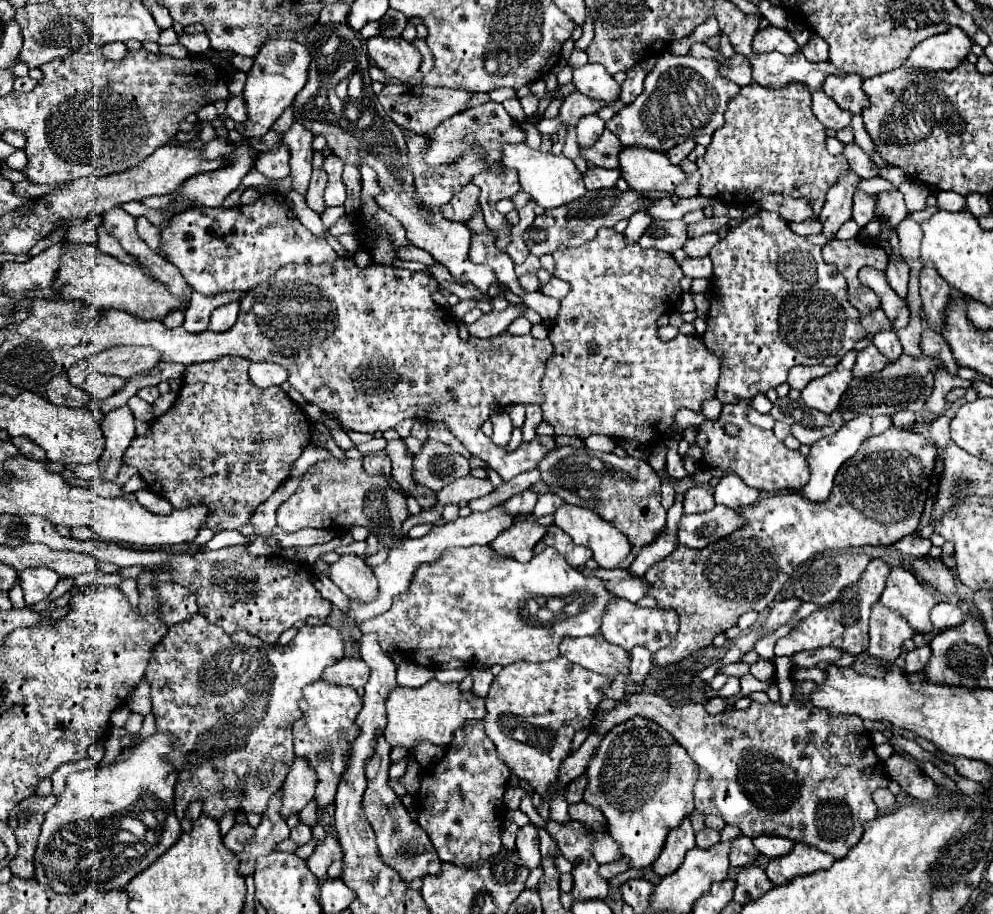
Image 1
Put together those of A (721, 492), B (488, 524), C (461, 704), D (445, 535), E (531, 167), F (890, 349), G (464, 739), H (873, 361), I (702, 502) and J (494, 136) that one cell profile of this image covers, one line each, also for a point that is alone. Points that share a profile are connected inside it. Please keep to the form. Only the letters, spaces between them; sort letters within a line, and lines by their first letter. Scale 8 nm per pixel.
A
B D
C
E
F
G
H
I
J

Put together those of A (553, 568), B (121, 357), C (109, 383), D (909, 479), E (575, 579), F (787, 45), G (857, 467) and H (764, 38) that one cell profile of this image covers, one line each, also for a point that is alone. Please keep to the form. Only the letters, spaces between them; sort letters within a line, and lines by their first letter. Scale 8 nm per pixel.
A E
B
C
D G
F H

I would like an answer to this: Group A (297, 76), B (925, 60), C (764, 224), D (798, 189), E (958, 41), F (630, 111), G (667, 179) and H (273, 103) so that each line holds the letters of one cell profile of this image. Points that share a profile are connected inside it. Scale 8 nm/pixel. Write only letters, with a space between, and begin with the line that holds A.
A H
B E
C
D
F
G

